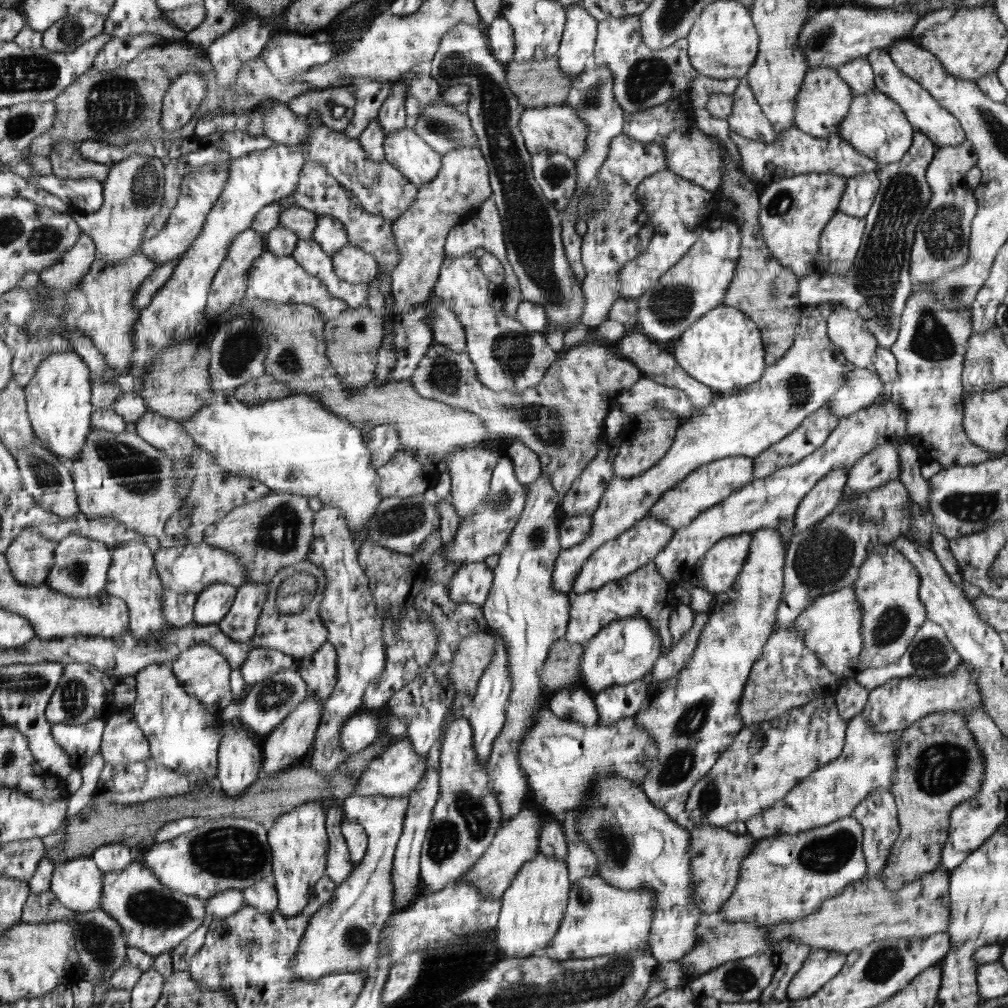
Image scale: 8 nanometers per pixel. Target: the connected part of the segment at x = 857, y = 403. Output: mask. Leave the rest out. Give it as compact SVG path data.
M855 368L847 374L844 384L834 393L828 408L840 419L851 416L874 405L886 386L874 368Z

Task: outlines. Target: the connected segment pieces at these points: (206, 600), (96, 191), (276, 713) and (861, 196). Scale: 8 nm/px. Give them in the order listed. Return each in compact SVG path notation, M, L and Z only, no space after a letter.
M228 583L213 584L198 593L198 602L195 603L195 623L218 624L230 610L236 595L236 588Z
M54 174L28 178L28 182L46 192L55 193L74 210L89 213L104 204L104 180L95 178L64 178Z
M300 662L290 665L267 678L262 683L248 687L244 696L238 702L233 702L227 707L224 718L227 720L238 719L246 728L258 735L267 736L291 712L293 712L307 696L307 684L299 673Z
M874 172L848 178L839 202L839 212L860 219L865 218L875 201L880 183L878 174Z

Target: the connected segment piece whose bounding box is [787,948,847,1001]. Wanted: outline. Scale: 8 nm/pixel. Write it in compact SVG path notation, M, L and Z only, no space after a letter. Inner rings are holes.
M812 949L800 971L790 981L787 998L795 1001L816 994L841 972L846 964L846 955L836 950Z

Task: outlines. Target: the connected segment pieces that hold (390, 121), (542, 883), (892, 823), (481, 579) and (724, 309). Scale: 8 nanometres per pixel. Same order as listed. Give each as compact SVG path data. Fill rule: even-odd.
M396 84L382 103L377 116L385 136L411 125L405 102L407 102L406 84Z
M542 850L519 871L501 898L502 911L497 924L498 948L507 959L540 955L552 944L567 913L570 900L570 870L566 861L546 856Z
M873 790L854 809L853 817L863 828L863 853L866 870L863 877L880 874L890 856L892 845L899 835L899 820L894 795L888 790Z
M485 562L460 564L451 582L446 582L449 594L457 603L474 603L482 608L488 598L493 581L493 571Z
M724 304L697 318L674 342L676 362L694 380L709 386L717 394L735 394L760 380L765 369L764 347L754 320L737 308Z

